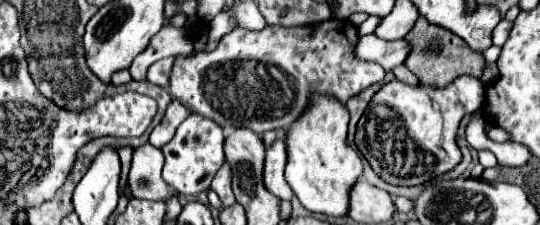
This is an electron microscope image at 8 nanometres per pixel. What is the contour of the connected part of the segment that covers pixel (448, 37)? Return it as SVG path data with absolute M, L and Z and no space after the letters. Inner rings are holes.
M418 19L416 25L410 29L410 33L406 35L406 39L410 41L412 51L404 65L420 77L420 83L444 87L460 75L482 77L484 63L486 63L484 57L478 55L476 51L470 51L470 47L466 47L466 43L462 43L462 39L458 39L458 35L454 35L442 27L430 25L426 19Z

